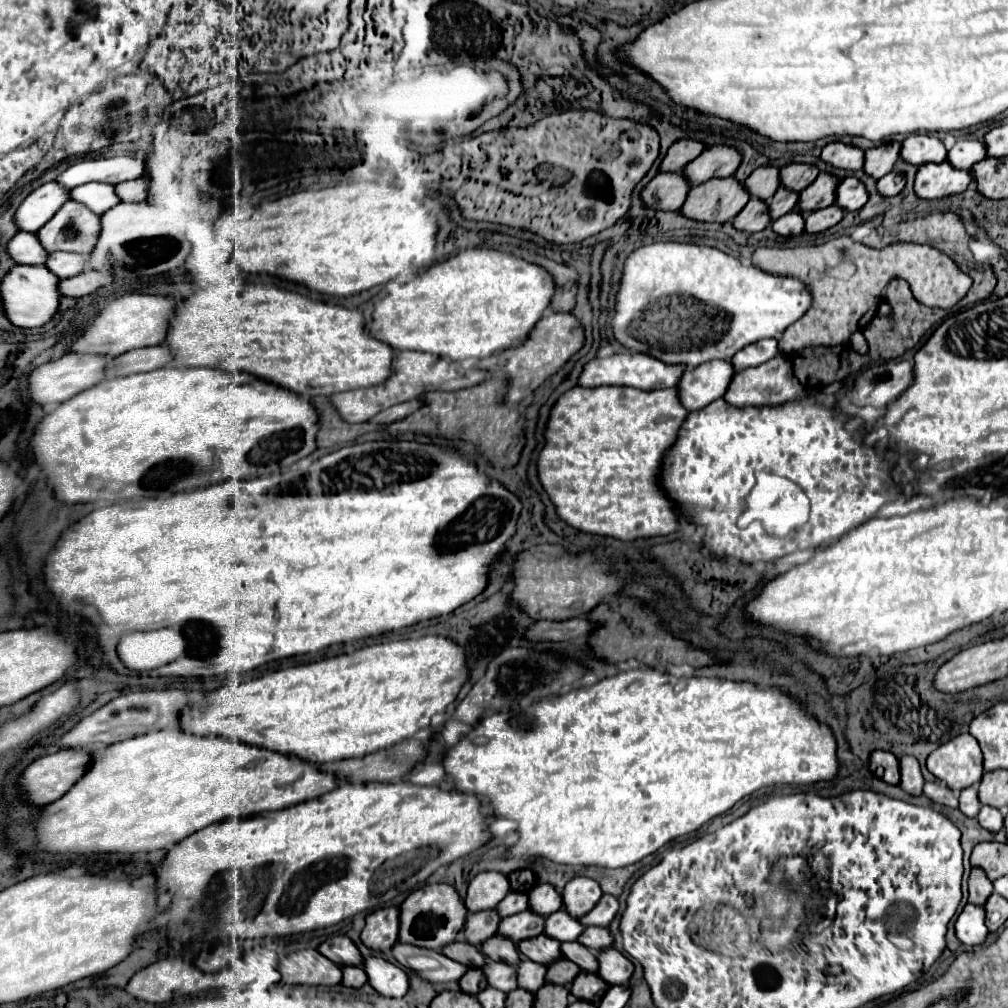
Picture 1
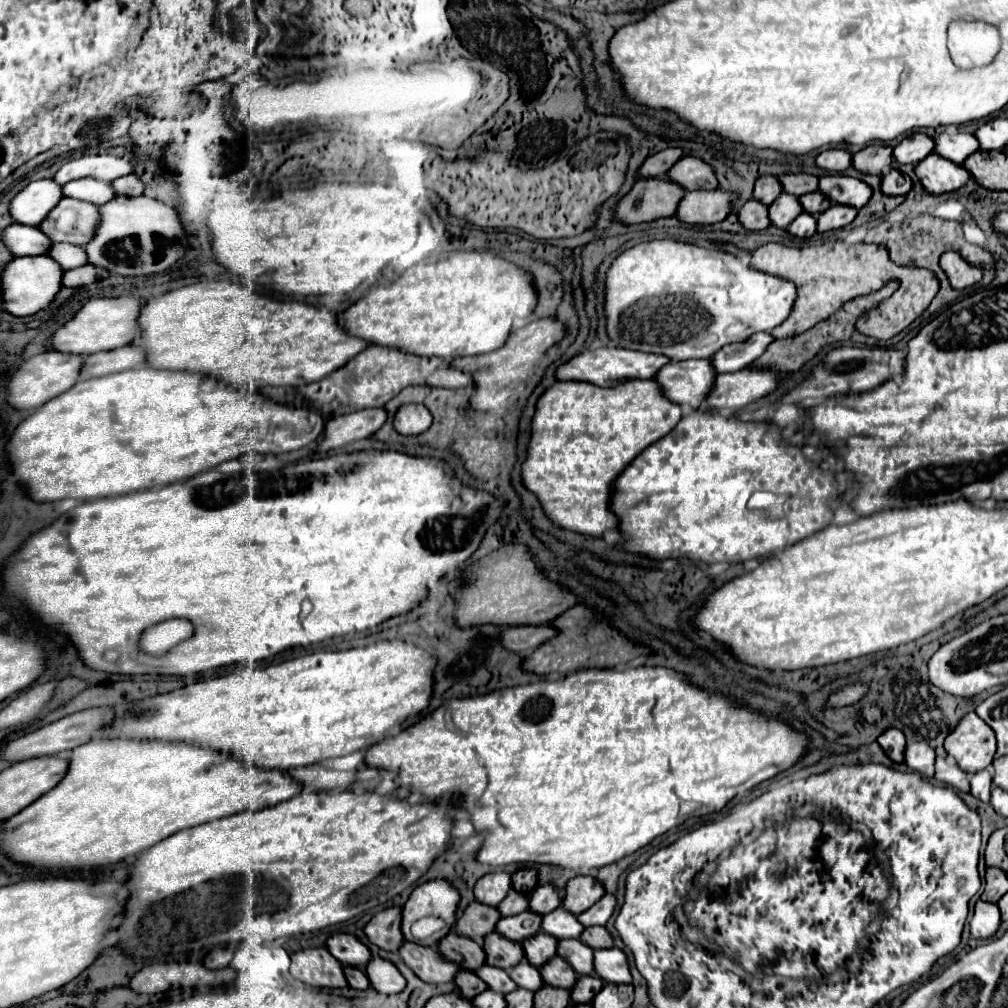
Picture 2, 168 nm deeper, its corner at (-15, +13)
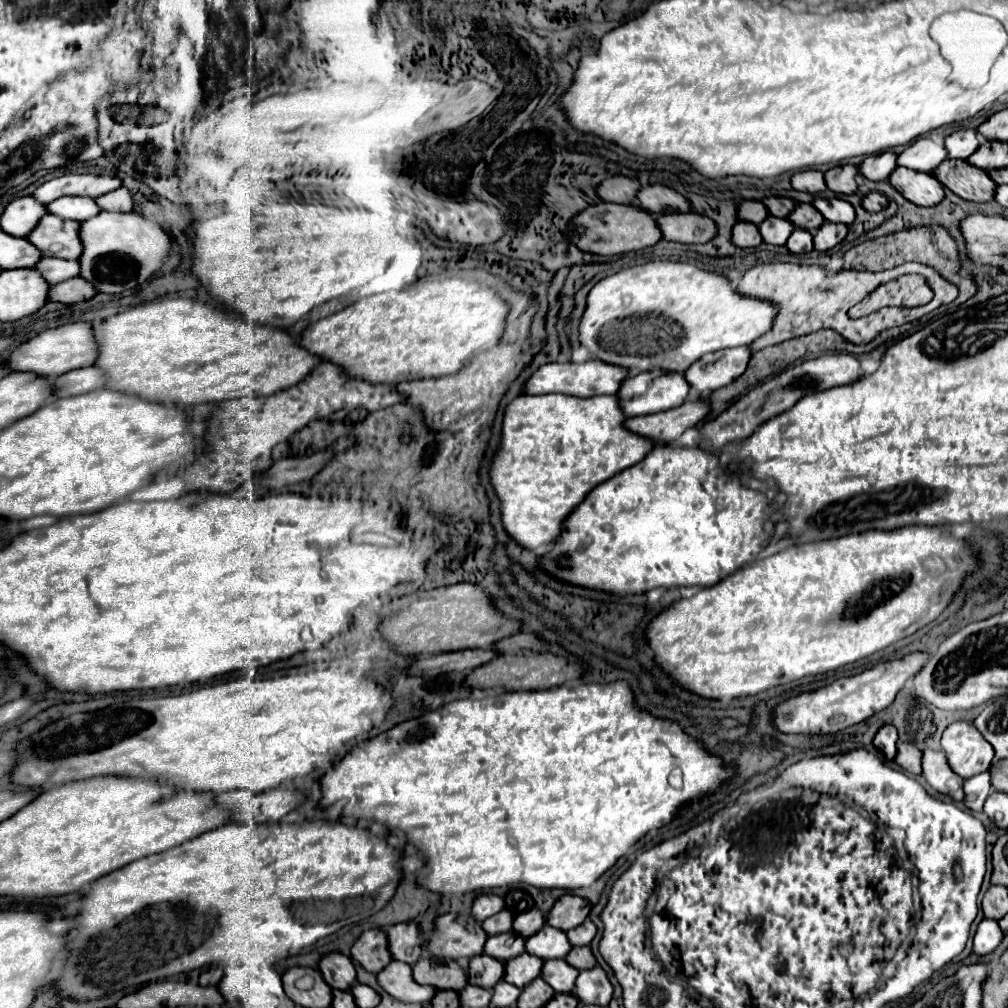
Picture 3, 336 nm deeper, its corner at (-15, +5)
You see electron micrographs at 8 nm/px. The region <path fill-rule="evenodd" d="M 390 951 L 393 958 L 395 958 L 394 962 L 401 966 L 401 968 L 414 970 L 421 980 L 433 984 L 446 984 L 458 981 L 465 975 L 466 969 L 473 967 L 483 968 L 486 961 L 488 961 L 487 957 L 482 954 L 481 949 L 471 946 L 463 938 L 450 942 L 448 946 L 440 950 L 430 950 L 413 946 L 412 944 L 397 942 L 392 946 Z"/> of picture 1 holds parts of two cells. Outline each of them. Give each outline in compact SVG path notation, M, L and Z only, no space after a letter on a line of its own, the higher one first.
M463 938L450 942L448 946L440 949L440 952L444 956L447 956L447 958L451 958L455 962L460 962L460 964L466 966L466 969L473 967L483 968L486 961L488 961L487 957L482 954L481 949L471 946Z
M397 942L390 951L395 963L403 969L414 970L421 980L428 983L446 984L458 981L465 975L466 966L447 958L440 950Z

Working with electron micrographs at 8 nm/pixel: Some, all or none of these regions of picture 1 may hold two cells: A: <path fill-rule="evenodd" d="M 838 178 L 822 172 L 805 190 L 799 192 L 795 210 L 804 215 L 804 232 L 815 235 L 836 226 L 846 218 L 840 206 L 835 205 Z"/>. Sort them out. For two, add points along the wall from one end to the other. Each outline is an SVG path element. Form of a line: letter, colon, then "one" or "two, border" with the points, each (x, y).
A: two, border (834, 204), (832, 203), (804, 215)

